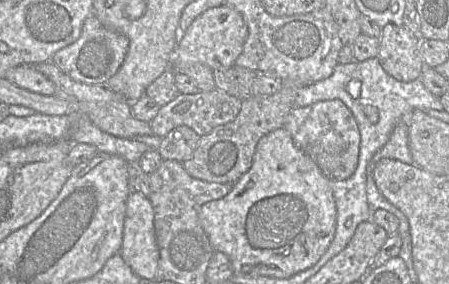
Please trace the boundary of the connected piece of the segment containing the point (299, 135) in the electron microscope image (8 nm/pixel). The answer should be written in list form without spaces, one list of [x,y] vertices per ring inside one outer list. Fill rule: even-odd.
[[[339,99],[293,108],[284,124],[297,148],[307,154],[329,179],[345,180],[358,164],[360,131],[351,110]]]

